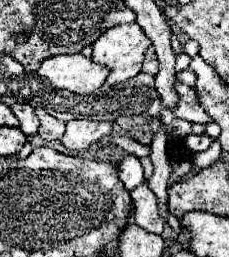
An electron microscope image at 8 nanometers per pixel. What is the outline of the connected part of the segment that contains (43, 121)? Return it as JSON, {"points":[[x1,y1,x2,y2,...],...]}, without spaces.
{"points":[[36,107,36,115,38,115,38,119,40,119,38,135,40,135,42,139,51,142,59,140,60,137,62,137,64,127,66,127,64,121,60,121,60,119,56,119,56,117,52,117,52,115,48,115,42,107]]}

